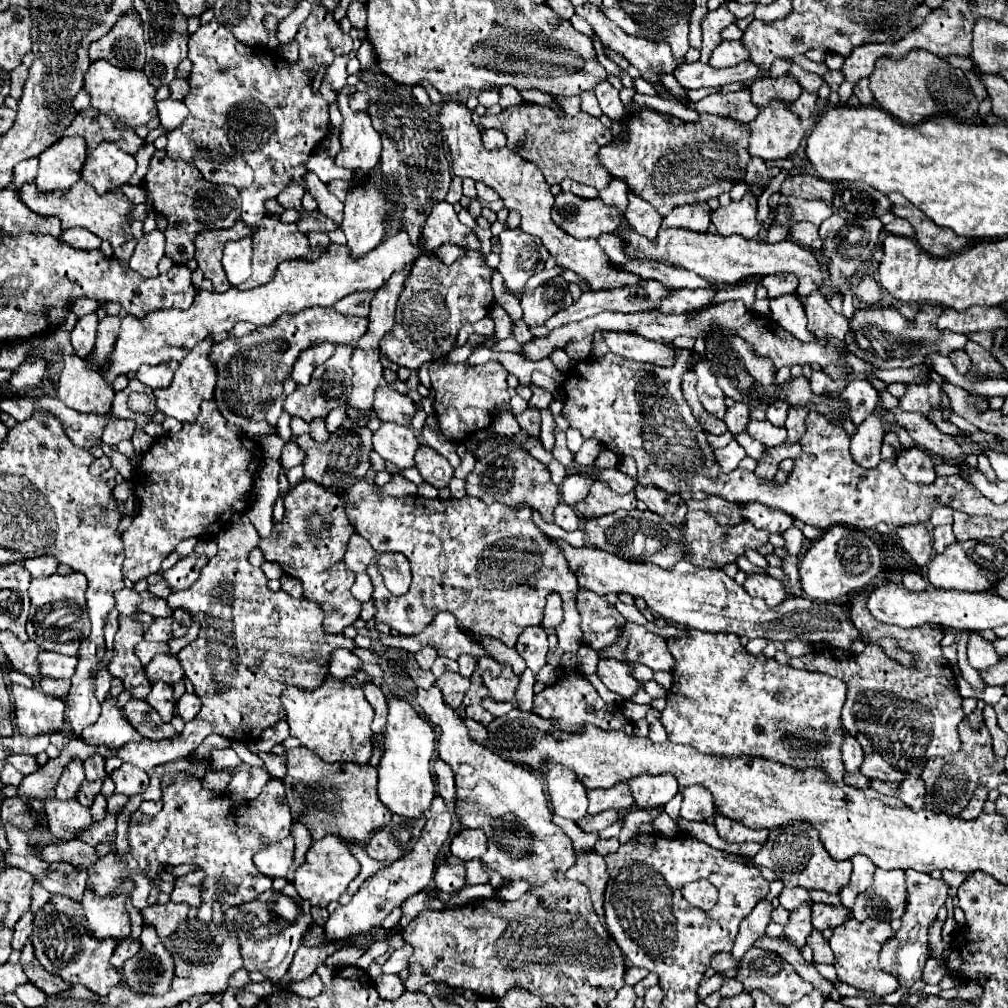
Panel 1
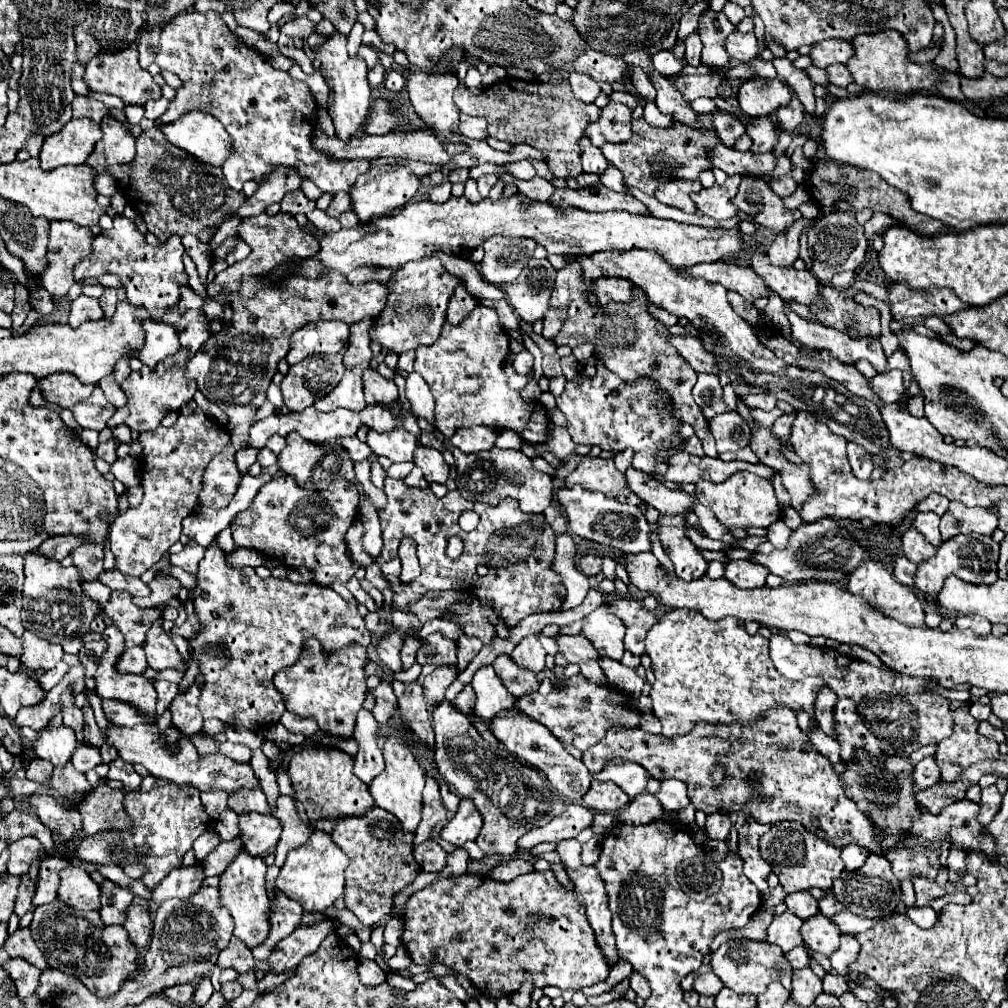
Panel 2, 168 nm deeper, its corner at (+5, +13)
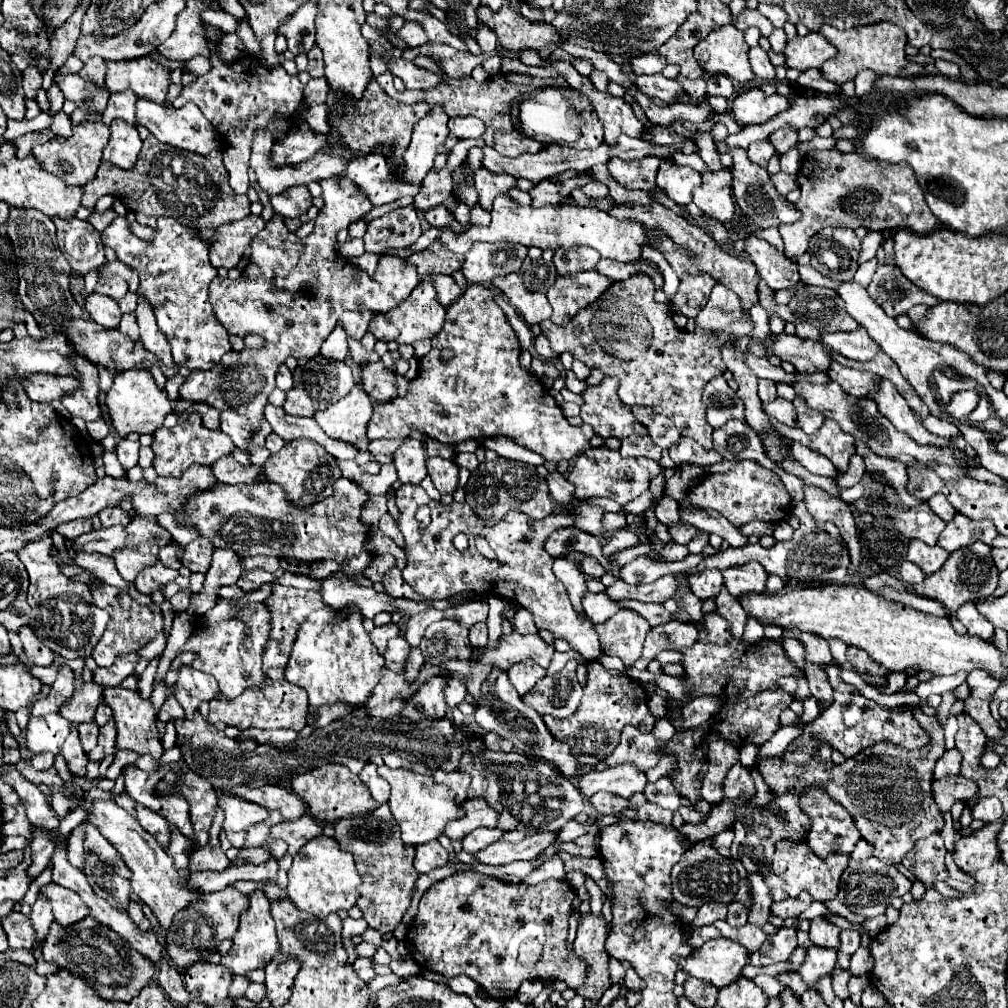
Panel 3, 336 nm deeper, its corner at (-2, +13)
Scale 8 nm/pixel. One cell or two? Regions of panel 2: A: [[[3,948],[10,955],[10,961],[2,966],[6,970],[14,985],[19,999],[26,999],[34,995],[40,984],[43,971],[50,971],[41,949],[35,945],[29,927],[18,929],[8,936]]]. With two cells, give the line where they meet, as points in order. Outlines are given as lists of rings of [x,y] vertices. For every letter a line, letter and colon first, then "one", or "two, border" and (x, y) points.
A: two, border (10, 958), (21, 957), (41, 972)

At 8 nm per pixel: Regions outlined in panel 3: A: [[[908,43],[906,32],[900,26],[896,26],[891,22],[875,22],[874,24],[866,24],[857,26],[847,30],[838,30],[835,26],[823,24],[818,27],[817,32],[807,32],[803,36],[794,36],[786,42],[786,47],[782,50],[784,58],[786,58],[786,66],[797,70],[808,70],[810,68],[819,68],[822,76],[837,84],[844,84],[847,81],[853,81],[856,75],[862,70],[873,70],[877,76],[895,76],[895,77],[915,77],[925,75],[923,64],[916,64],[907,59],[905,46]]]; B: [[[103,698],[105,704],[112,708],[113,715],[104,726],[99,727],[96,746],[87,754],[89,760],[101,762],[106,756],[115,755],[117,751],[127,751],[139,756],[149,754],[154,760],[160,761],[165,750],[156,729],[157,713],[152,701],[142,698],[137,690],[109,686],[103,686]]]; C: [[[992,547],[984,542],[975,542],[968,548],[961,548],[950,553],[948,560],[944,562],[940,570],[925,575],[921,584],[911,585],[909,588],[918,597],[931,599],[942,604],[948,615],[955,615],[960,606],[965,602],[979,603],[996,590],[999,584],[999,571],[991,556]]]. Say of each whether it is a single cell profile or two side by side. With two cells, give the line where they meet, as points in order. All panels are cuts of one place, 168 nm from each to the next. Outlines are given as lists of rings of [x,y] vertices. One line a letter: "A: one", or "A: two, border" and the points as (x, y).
A: two, border (816, 33), (819, 33), (834, 48), (834, 54), (818, 67)
B: two, border (112, 716), (115, 728), (114, 747), (117, 750)
C: one

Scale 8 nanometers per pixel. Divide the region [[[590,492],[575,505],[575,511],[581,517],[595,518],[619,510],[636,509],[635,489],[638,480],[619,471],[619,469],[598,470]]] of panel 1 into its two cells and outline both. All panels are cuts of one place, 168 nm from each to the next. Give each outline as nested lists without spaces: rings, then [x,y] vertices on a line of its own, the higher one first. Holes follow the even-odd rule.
[[[606,469],[598,470],[596,479],[601,482],[606,482],[612,491],[615,491],[619,495],[635,494],[636,486],[638,486],[638,480],[630,477],[619,471],[619,469]]]
[[[594,478],[588,496],[575,505],[575,511],[583,520],[608,515],[619,510],[633,510],[636,509],[636,503],[635,494],[619,495],[612,491],[606,482]]]

